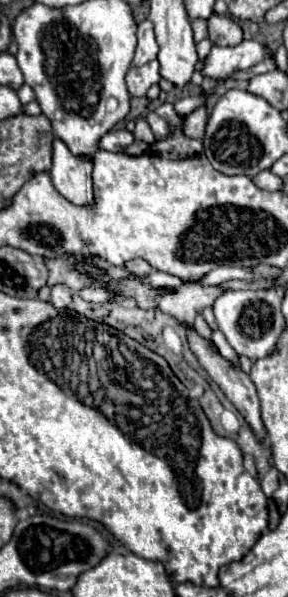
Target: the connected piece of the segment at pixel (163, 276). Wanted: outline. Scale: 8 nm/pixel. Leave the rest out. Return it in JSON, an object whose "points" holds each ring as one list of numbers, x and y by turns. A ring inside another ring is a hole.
{"points":[[155,271,147,277,143,277,145,283,151,283,153,287,179,287,179,285,185,285,189,281,183,281,181,277,175,277,175,275,169,275,169,273,161,273,161,271]]}

